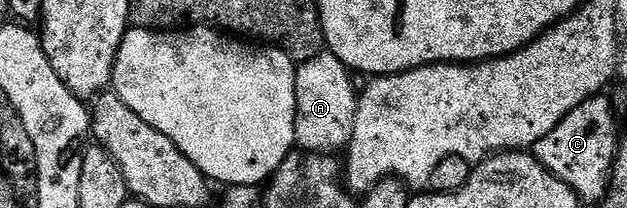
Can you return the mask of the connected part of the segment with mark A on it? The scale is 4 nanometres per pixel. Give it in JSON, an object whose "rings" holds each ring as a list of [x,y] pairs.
{"rings":[[[324,51],[313,59],[302,62],[295,73],[295,90],[297,91],[297,115],[295,116],[296,144],[304,151],[328,154],[342,150],[352,137],[353,123],[356,122],[356,107],[358,105],[357,89],[351,81],[352,74],[331,52]]]}

